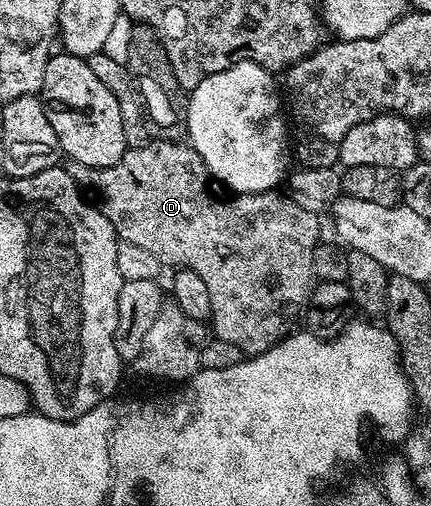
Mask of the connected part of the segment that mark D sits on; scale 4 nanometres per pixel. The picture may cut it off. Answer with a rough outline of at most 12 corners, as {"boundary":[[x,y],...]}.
{"boundary":[[191,144],[69,161],[121,242],[193,270],[241,355],[297,329],[321,219],[212,198]]}

